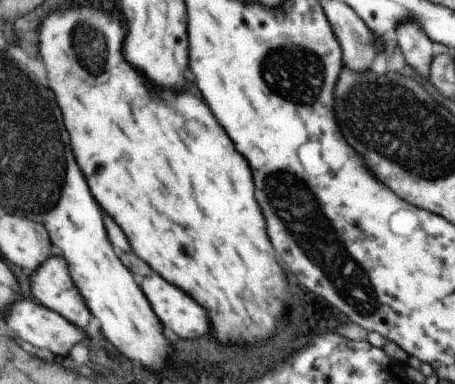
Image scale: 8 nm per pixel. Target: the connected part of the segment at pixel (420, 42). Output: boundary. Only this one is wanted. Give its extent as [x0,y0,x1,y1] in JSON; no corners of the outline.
[393,21,434,77]

